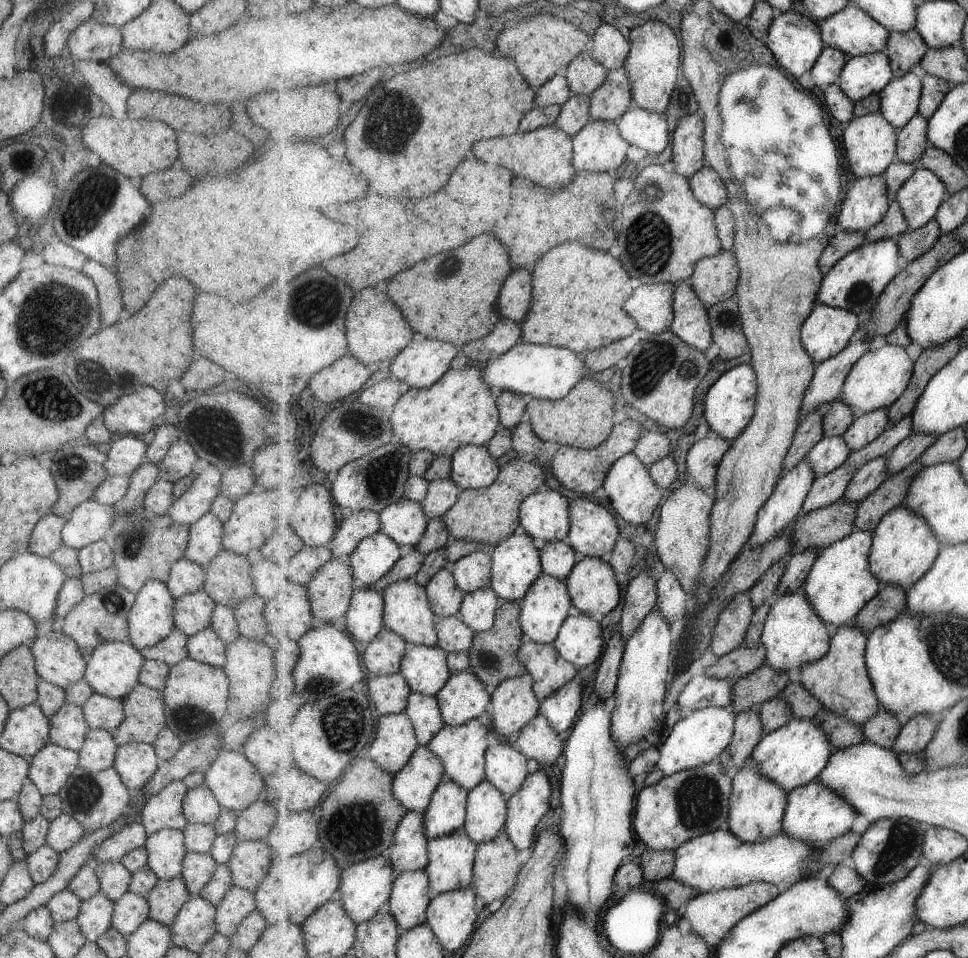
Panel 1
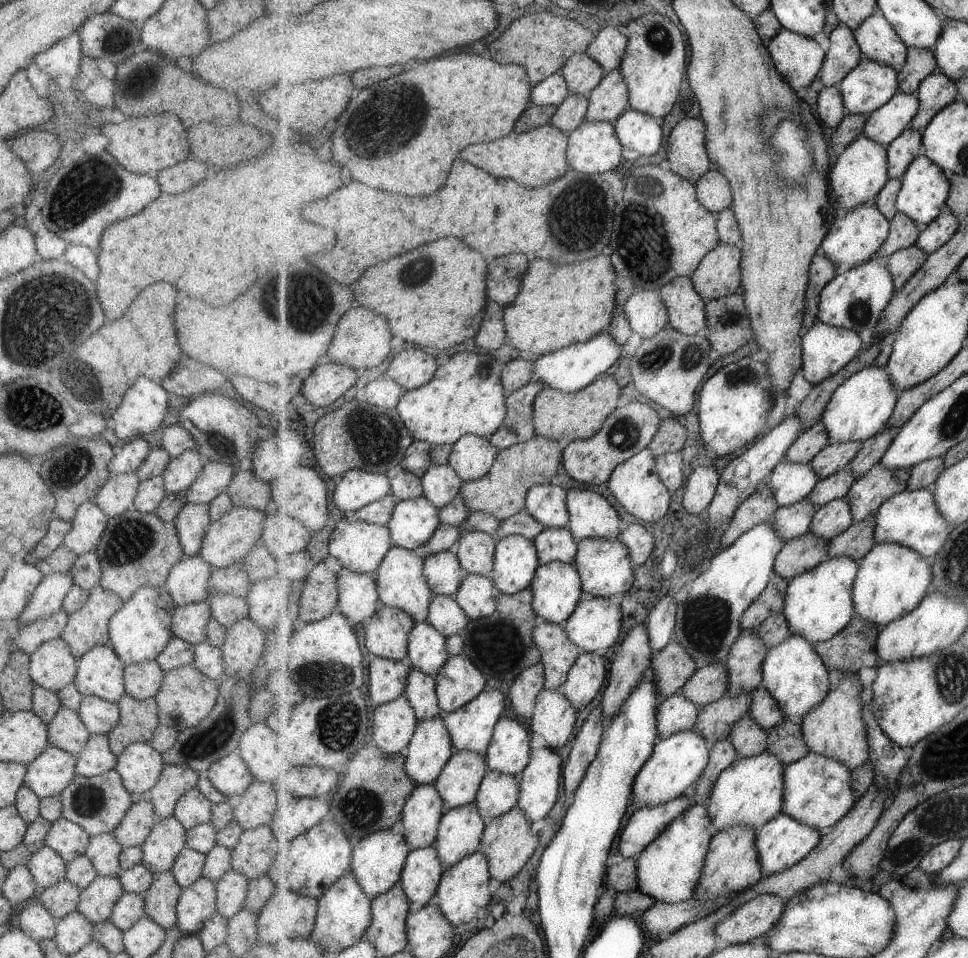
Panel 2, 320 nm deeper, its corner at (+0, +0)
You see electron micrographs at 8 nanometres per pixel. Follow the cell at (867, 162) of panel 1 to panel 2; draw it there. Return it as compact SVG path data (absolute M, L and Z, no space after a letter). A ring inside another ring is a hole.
M865 135L854 140L840 154L831 169L830 194L839 206L838 213L847 214L858 206L875 201L889 182L889 168L887 148Z

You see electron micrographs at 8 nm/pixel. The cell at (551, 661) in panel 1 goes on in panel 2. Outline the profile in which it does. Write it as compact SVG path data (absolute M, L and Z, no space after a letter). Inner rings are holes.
M541 620L534 628L534 641L542 652L546 669L546 688L558 689L568 679L575 661L585 652L567 634L563 624Z

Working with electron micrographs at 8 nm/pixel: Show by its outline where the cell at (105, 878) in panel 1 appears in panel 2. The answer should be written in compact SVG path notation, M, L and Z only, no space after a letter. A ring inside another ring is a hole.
M112 831L99 833L88 838L83 854L89 859L98 875L118 876L119 853L122 846L115 840Z

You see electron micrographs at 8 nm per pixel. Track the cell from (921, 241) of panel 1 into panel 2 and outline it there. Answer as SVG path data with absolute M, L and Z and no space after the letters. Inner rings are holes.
M915 245L901 249L888 258L887 266L893 273L897 292L905 286L905 283L910 282L915 273L927 262L928 256L925 250Z

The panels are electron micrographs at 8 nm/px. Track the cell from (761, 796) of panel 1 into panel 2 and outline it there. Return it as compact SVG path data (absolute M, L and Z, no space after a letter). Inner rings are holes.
M735 825L715 834L710 842L710 851L707 853L702 879L699 879L698 890L694 898L700 901L710 901L735 895L746 891L765 878L759 862L756 840L756 830L745 825Z

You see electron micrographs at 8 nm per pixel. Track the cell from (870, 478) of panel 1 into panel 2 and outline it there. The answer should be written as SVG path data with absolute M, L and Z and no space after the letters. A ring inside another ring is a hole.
M846 498L833 499L815 513L810 532L831 541L843 534L853 523L854 518L849 501Z

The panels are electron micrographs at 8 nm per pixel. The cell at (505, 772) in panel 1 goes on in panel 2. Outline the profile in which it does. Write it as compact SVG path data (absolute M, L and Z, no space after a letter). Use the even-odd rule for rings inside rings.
M502 716L496 724L494 738L486 752L488 768L519 777L526 770L531 757L533 732L519 720Z

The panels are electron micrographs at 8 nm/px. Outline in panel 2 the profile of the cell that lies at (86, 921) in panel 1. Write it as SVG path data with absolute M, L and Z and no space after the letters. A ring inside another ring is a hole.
M97 875L80 890L76 911L93 925L103 922L108 919L113 905L123 893L117 876Z

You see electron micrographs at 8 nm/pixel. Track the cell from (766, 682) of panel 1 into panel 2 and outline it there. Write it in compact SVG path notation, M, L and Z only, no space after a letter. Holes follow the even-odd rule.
M752 693L740 697L727 696L701 708L696 728L712 748L717 742L729 739L733 725L744 716L749 716Z

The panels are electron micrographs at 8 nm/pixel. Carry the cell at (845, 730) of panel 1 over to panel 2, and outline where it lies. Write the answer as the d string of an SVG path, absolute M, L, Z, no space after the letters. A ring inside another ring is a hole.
M787 720L769 730L766 743L766 752L773 753L787 767L810 753L802 725Z

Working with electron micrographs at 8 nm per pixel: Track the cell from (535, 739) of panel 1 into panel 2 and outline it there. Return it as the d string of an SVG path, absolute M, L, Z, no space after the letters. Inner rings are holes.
M543 689L536 700L531 729L540 734L546 745L563 748L577 730L578 708L558 689Z

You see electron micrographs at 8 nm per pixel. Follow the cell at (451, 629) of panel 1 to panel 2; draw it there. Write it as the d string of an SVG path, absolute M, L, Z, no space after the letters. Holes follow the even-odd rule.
M435 595L434 602L430 606L427 622L439 629L443 636L449 638L460 633L470 623L470 618L459 606L455 597Z

